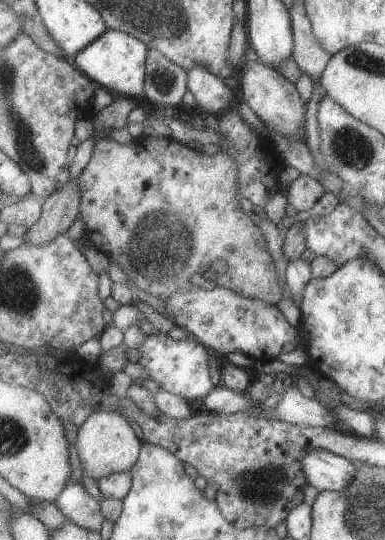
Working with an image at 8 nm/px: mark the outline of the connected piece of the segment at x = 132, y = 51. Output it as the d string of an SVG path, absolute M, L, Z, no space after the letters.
M110 28L99 40L79 52L74 61L96 83L112 94L141 98L146 94L149 48L144 40L133 34Z

